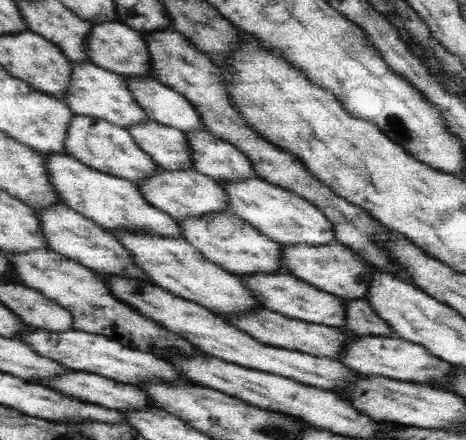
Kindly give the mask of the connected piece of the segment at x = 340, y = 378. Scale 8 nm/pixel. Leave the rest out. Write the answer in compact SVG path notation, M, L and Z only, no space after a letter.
M99 277L108 286L113 296L117 296L119 300L126 300L126 303L130 304L131 308L136 308L136 311L142 312L143 316L154 320L157 324L162 324L163 328L186 338L191 344L194 344L199 350L209 354L211 357L237 364L243 368L283 376L283 378L288 378L307 386L331 391L345 401L352 401L350 394L358 381L359 373L345 366L340 360L311 356L307 355L307 353L261 344L250 334L229 324L227 320L223 320L223 317L209 312L205 307L190 300L176 297L157 285L141 283L135 281L135 279Z

